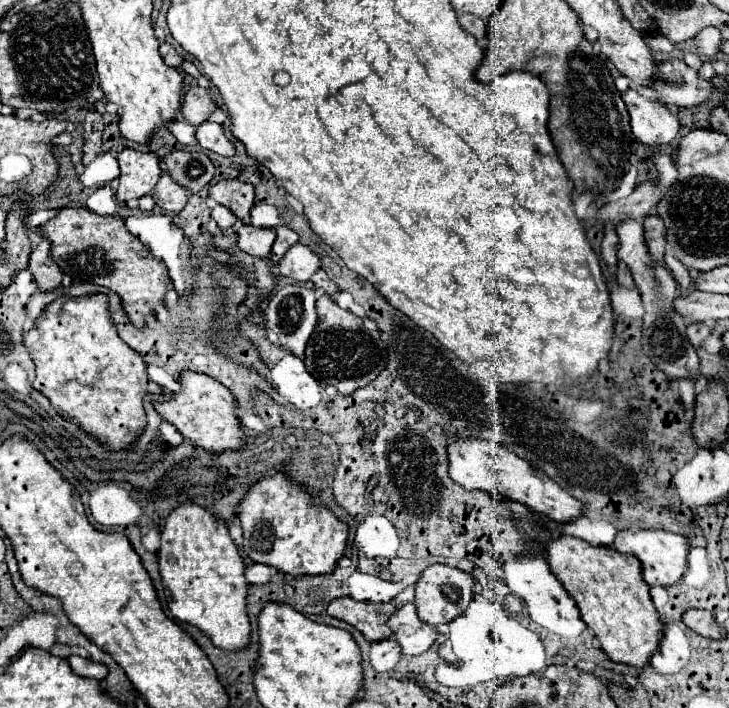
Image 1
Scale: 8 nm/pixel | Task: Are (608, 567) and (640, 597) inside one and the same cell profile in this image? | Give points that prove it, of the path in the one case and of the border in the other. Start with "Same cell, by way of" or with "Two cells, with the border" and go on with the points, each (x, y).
Same cell, by way of (629, 579)

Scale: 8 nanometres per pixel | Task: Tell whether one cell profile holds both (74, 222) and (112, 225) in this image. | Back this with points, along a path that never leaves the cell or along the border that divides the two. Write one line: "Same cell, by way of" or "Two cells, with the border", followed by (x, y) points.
Same cell, by way of (106, 223)

